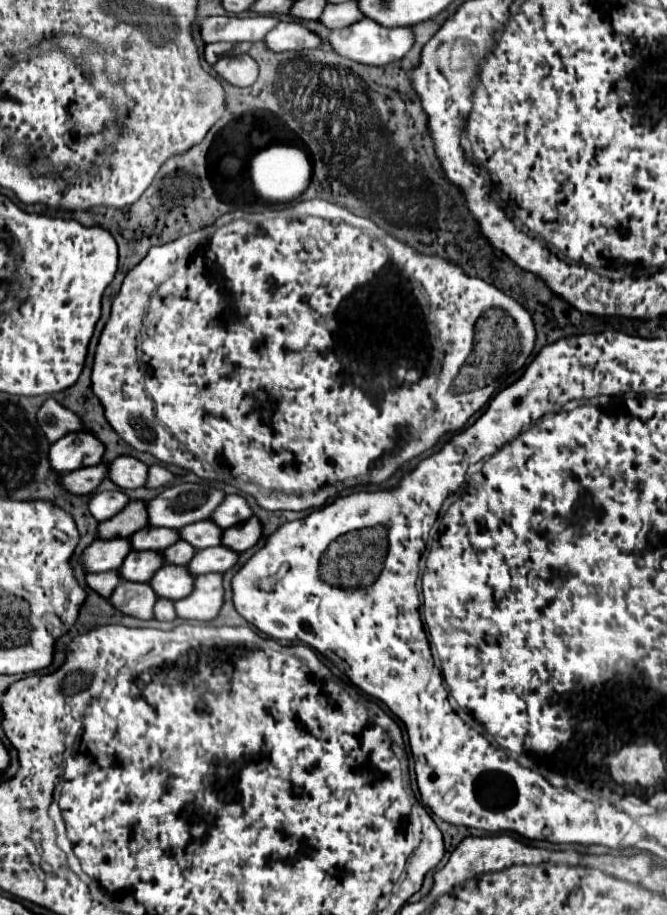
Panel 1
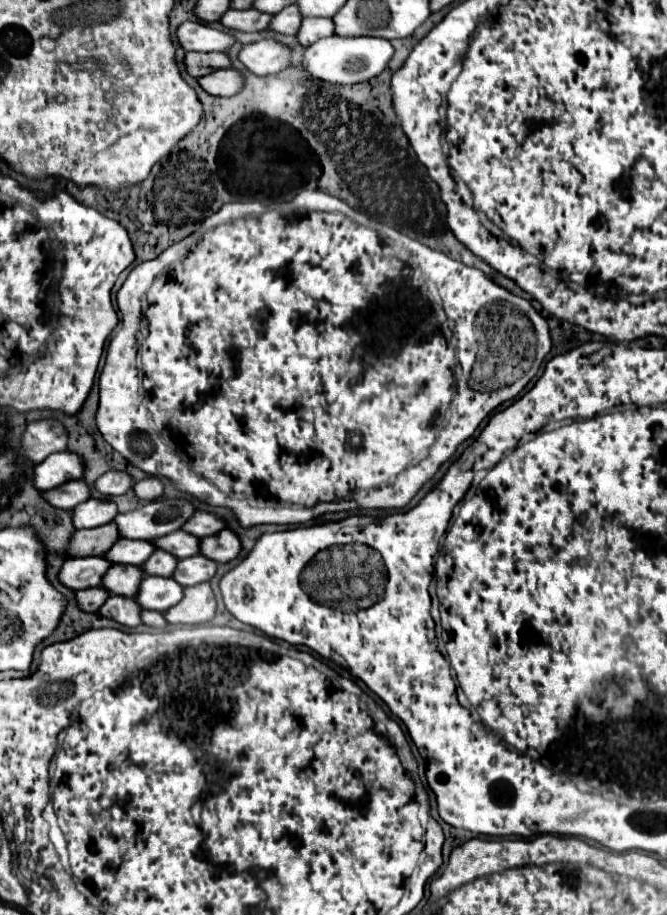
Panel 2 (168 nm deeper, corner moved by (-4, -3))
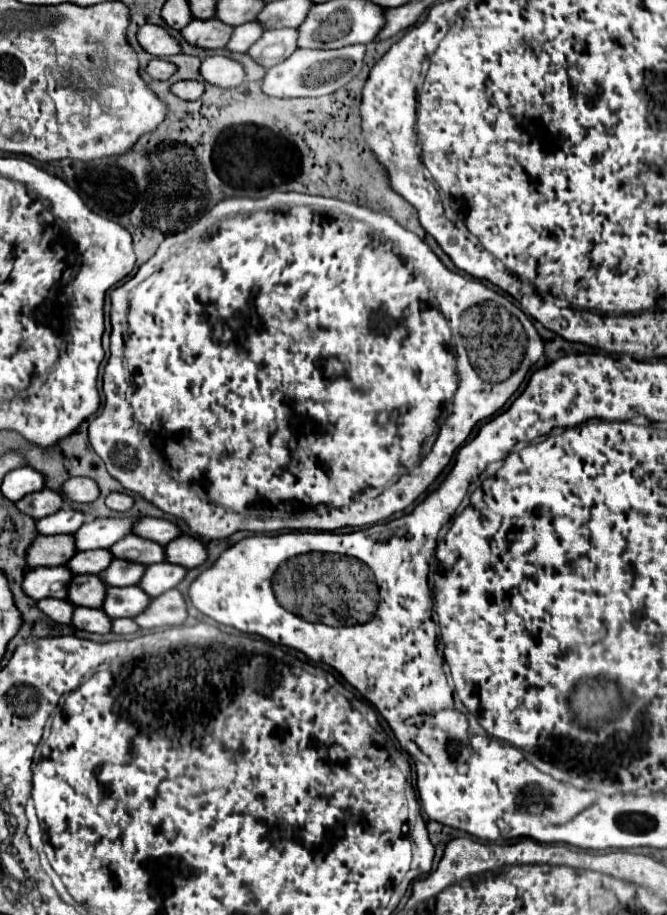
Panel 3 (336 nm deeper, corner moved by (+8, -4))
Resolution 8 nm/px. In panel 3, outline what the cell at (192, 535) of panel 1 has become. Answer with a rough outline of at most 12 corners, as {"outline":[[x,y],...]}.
{"outline":[[137,535],[109,547],[115,559],[141,565],[165,561],[165,549]]}

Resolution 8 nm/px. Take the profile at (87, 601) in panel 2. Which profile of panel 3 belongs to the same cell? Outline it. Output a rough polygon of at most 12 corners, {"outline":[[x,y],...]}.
{"outline":[[59,599],[37,603],[51,621],[69,625],[73,605]]}

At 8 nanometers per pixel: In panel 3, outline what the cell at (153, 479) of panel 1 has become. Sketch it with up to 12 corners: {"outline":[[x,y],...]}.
{"outline":[[111,493],[105,505],[111,511],[125,513],[133,507],[133,499],[125,493]]}

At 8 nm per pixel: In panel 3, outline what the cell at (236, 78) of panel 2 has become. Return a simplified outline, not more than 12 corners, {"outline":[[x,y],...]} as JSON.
{"outline":[[179,81],[171,85],[171,93],[179,99],[197,99],[203,83]]}

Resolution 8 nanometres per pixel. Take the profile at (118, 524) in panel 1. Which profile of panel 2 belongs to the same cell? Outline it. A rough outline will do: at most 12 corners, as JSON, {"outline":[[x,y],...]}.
{"outline":[[117,524],[77,530],[71,556],[103,556],[119,540]]}

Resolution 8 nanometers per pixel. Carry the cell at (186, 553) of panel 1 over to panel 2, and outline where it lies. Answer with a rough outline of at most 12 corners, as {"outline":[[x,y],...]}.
{"outline":[[155,550],[141,566],[145,574],[171,576],[177,558]]}

